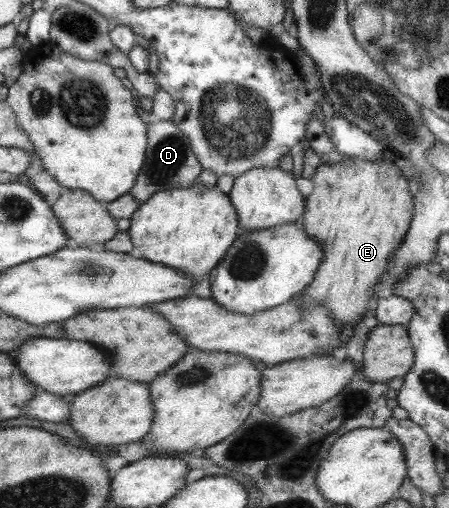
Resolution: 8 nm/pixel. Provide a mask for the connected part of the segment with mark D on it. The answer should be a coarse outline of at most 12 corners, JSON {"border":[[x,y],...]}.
{"border":[[171,121],[147,125],[145,161],[129,188],[138,204],[193,185],[201,165]]}

